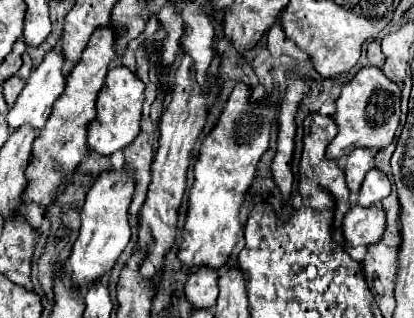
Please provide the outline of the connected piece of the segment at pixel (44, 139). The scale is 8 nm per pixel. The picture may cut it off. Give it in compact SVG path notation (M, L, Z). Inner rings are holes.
M103 27L93 33L87 49L81 55L81 61L75 65L71 75L67 77L67 85L59 101L53 105L53 113L47 121L47 125L41 129L39 137L33 143L33 155L27 167L27 189L23 193L23 201L33 201L43 207L49 207L55 199L55 193L59 185L65 181L65 177L73 175L75 167L83 159L83 153L87 151L87 125L95 117L95 101L97 93L105 83L107 65L117 59L115 53L115 31L111 27Z

